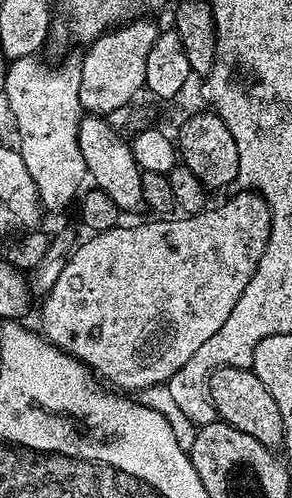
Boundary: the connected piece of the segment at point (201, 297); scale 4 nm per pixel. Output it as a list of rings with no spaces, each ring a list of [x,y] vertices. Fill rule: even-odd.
[[[237,190],[234,193],[230,200],[223,201],[218,208],[209,206],[200,212],[181,214],[178,215],[178,220],[149,218],[153,220],[147,221],[146,224],[127,225],[126,223],[124,226],[118,226],[106,232],[95,232],[89,242],[84,242],[70,254],[69,261],[60,271],[55,286],[51,287],[50,292],[40,301],[39,331],[41,335],[59,350],[71,354],[79,362],[86,364],[89,371],[100,377],[106,385],[122,393],[141,394],[137,392],[143,391],[144,388],[153,388],[156,384],[168,385],[175,370],[183,367],[191,358],[191,354],[195,354],[195,350],[199,350],[199,346],[203,346],[203,342],[207,342],[207,338],[211,338],[211,334],[215,334],[215,330],[219,330],[219,326],[227,322],[231,310],[235,310],[235,302],[239,302],[243,290],[247,290],[247,282],[251,282],[251,274],[255,274],[259,258],[263,258],[265,253],[267,238],[271,234],[271,210],[267,202],[257,192]]]

